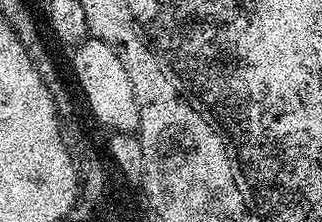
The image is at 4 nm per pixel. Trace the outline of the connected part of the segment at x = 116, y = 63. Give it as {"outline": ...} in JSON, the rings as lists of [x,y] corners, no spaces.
{"outline":[[[105,41],[87,44],[83,51],[74,49],[71,64],[75,67],[74,79],[81,78],[85,88],[85,99],[91,108],[96,121],[104,129],[111,128],[112,133],[126,132],[135,134],[139,131],[139,107],[133,94],[133,82],[129,82],[129,74],[125,70],[125,62]]]}

